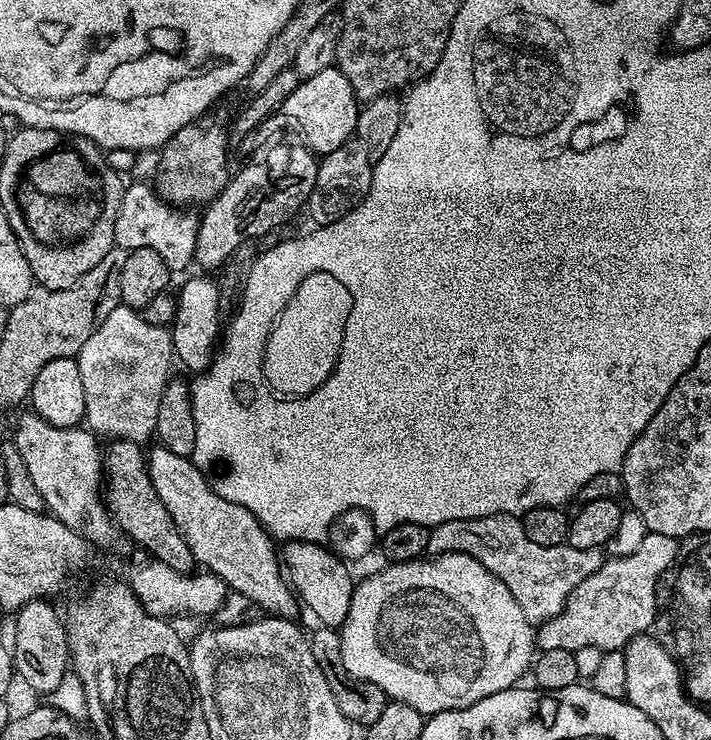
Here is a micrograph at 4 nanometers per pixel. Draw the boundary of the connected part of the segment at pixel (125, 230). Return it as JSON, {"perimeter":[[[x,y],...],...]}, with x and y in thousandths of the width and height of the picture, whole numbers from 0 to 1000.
{"perimeter":[[[181,247],[169,268],[166,289],[160,295],[160,330],[165,335],[215,335],[222,343],[228,343],[228,354],[243,369],[253,368],[276,349],[276,328],[278,327],[278,311],[281,309],[281,292],[270,288],[270,284],[255,284],[252,280],[235,276],[225,269],[218,253],[212,247]]]}

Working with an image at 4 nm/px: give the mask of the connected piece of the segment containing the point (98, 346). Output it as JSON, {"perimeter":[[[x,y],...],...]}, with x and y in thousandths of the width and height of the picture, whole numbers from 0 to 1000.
{"perimeter":[[[167,415],[155,419],[155,424],[142,431],[135,439],[132,451],[127,451],[127,457],[121,457],[121,468],[115,468],[111,481],[105,482],[110,500],[115,505],[115,532],[121,532],[121,554],[118,555],[118,568],[122,577],[128,580],[136,591],[155,589],[162,595],[181,595],[186,599],[201,601],[203,595],[214,595],[219,582],[219,572],[222,570],[222,543],[228,543],[228,527],[236,519],[242,492],[245,493],[245,480],[242,472],[242,450],[238,445],[228,439],[212,439],[211,435],[190,416]]]}

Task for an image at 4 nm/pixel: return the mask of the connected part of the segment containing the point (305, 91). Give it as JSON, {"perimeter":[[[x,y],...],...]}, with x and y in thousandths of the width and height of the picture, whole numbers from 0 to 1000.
{"perimeter":[[[468,89],[447,95],[447,100],[440,103],[426,104],[418,120],[402,132],[397,151],[422,172],[422,178],[428,182],[426,193],[437,200],[440,207],[460,208],[496,188],[508,142],[492,111],[487,111],[487,100],[481,100],[477,92]]]}

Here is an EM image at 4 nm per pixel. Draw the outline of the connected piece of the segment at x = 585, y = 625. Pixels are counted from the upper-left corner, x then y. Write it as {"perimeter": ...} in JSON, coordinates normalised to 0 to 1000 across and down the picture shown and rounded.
{"perimeter":[[[913,719],[909,722],[903,735],[889,749],[879,751],[862,751],[851,755],[847,766],[834,778],[827,778],[814,789],[805,805],[793,815],[793,823],[779,835],[767,838],[758,845],[752,855],[754,876],[759,881],[768,878],[802,878],[812,881],[819,873],[835,873],[850,881],[865,881],[875,878],[893,859],[907,858],[911,849],[923,838],[923,793],[934,778],[934,772],[949,764],[952,726]]]}

